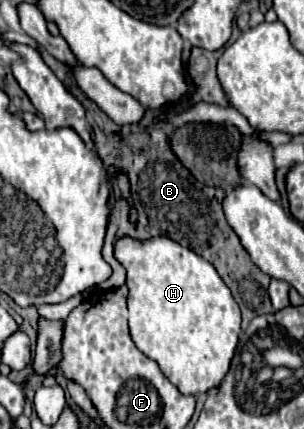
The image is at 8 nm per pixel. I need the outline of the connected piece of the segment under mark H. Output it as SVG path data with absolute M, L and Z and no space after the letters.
M122 236L114 244L116 260L126 268L128 294L128 326L136 348L154 360L164 376L182 394L200 394L216 388L230 368L238 336L240 336L240 308L236 306L228 286L222 282L210 262L178 242L154 236L150 240L134 240Z

